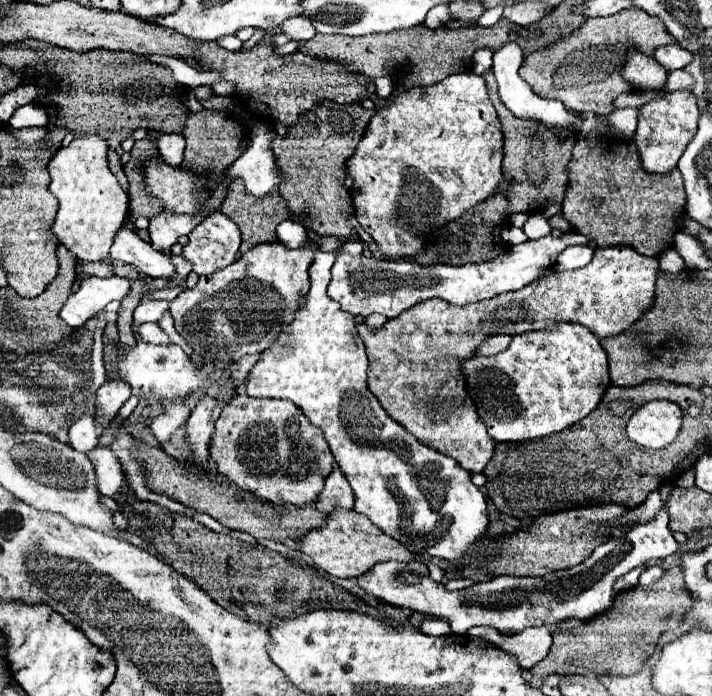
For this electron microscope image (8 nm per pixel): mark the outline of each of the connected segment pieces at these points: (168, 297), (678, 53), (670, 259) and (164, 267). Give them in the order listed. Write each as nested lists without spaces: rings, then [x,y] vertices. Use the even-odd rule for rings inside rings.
[[[175,286],[172,288],[166,288],[159,291],[155,291],[147,296],[143,297],[143,299],[156,299],[156,300],[165,300],[165,301],[172,301],[175,299],[185,287],[182,286]]]
[[[662,45],[654,51],[654,59],[666,69],[666,71],[674,71],[674,69],[682,69],[686,67],[692,57],[690,53],[686,53],[686,49],[678,49],[678,45]]]
[[[674,249],[660,251],[656,255],[656,259],[660,261],[660,269],[662,271],[682,271],[684,269],[684,261],[682,261],[682,257]]]
[[[120,229],[114,237],[114,245],[110,249],[110,257],[116,263],[134,263],[138,269],[152,279],[176,279],[176,269],[170,255],[156,251],[150,243],[144,243],[134,231]]]

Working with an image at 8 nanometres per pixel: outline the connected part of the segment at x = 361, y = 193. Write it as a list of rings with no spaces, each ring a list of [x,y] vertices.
[[[472,71],[396,95],[392,105],[376,111],[354,155],[346,163],[352,177],[350,195],[360,227],[388,257],[418,253],[428,233],[460,217],[496,191],[502,179],[502,141],[500,119],[488,99],[486,83]]]

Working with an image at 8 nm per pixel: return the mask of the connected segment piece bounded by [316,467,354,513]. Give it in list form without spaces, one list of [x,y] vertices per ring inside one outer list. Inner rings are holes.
[[[336,467],[330,473],[330,479],[326,479],[324,491],[316,499],[316,509],[322,513],[328,513],[330,509],[334,509],[338,505],[340,507],[352,507],[352,501],[354,501],[352,489],[350,489],[344,473]]]

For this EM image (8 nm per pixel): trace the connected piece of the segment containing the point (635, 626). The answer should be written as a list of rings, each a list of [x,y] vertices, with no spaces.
[[[666,569],[664,579],[654,585],[636,585],[614,597],[614,605],[590,619],[584,621],[574,631],[554,631],[554,643],[550,653],[542,663],[530,669],[536,675],[560,673],[560,675],[630,675],[636,673],[642,665],[630,665],[636,661],[646,661],[658,643],[658,637],[668,631],[684,611],[692,607],[688,589],[682,581],[680,569]]]

